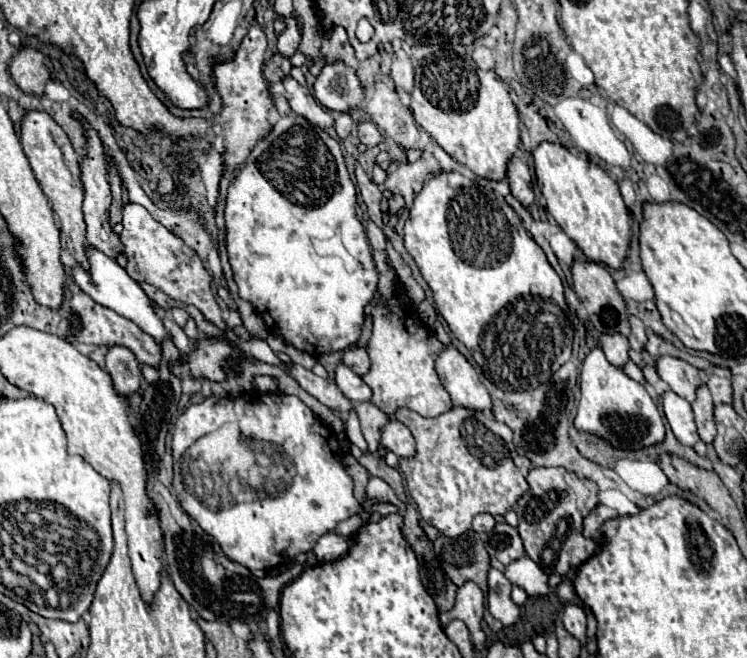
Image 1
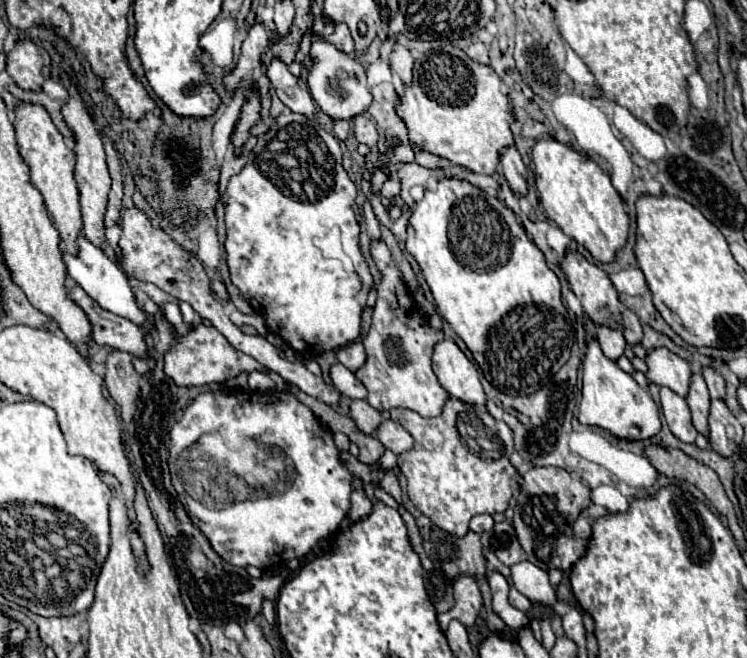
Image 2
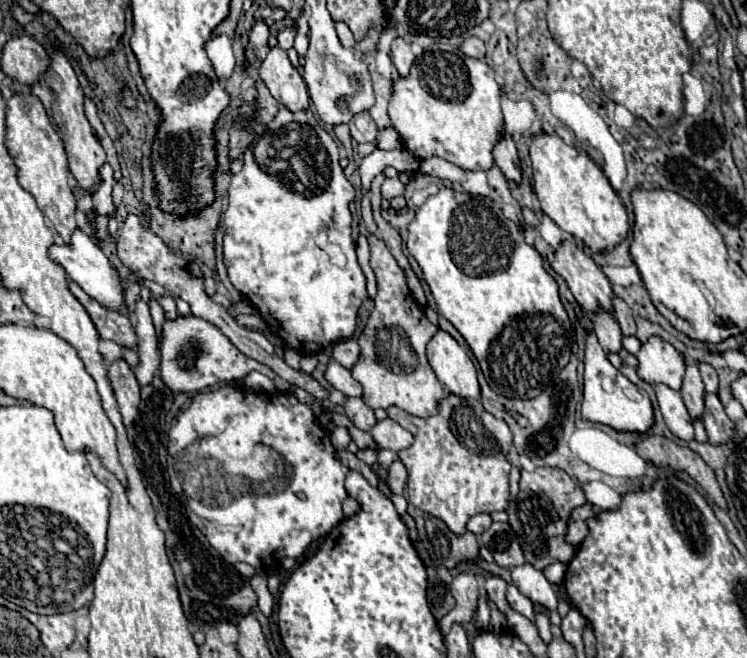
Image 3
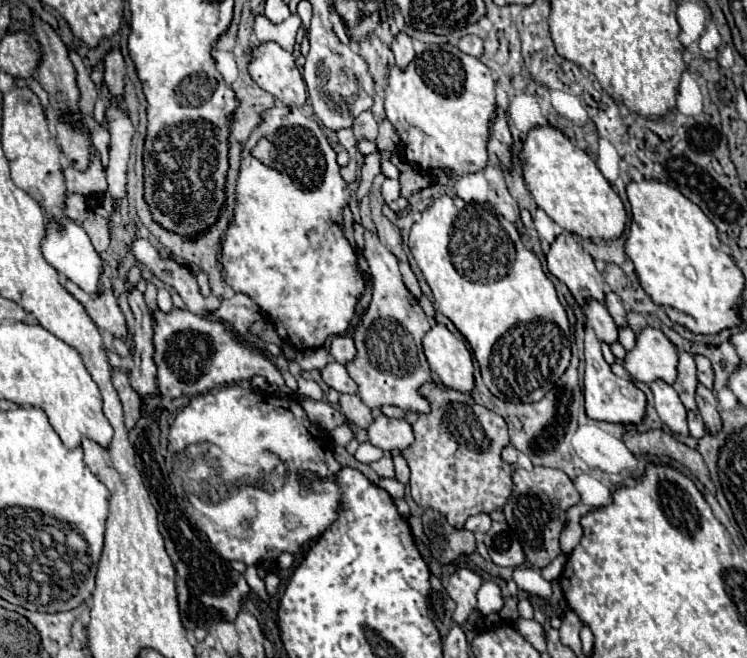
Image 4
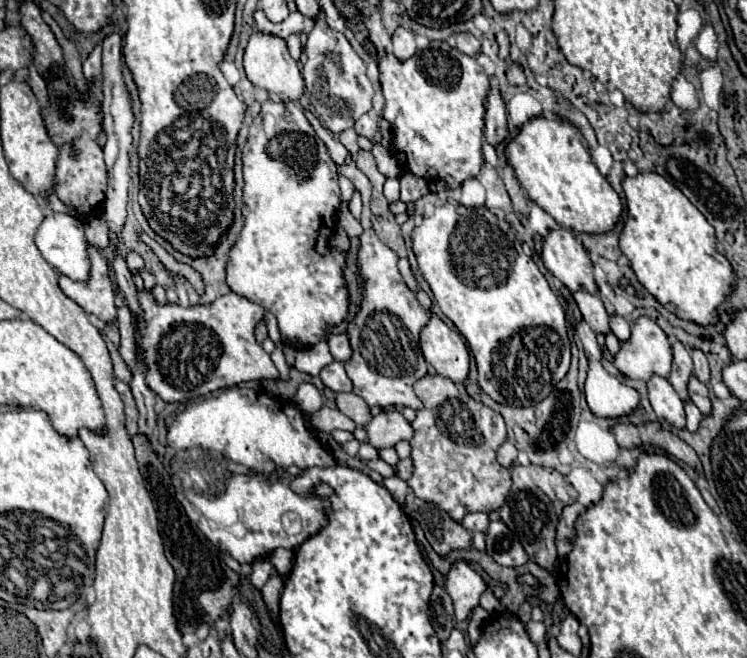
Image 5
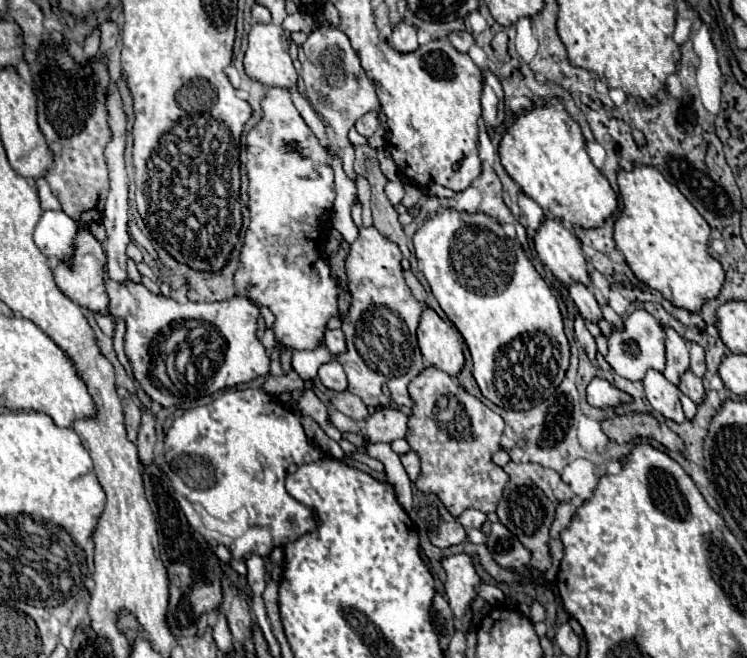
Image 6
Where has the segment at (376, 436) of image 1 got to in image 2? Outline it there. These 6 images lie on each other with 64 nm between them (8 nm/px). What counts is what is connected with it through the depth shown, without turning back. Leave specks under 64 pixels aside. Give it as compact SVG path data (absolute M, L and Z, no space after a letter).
M354 400L350 404L350 416L356 422L358 430L366 436L374 436L374 430L380 426L382 416L376 408L372 408L366 400Z

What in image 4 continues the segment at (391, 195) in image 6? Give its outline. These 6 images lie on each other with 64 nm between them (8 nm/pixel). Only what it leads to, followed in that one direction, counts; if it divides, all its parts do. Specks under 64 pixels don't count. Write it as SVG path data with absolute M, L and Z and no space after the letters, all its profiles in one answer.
M386 178L384 184L382 184L382 196L384 196L386 204L390 204L392 200L396 200L400 196L400 182Z

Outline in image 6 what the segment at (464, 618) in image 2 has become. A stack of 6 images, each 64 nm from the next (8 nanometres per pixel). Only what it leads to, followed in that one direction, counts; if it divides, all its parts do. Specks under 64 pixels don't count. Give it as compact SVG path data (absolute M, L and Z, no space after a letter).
M456 554L442 560L442 566L448 574L446 578L446 596L454 610L456 618L462 618L470 604L478 598L476 588L480 586L480 576L472 566L472 558L468 554Z

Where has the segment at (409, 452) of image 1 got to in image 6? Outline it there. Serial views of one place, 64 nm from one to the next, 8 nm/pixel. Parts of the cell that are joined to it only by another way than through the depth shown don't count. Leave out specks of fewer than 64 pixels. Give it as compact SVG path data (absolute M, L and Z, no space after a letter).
M384 408L384 410L376 410L374 414L370 414L362 428L364 428L364 434L368 434L372 442L390 444L406 436L406 422L408 422L408 416L402 414L400 410Z

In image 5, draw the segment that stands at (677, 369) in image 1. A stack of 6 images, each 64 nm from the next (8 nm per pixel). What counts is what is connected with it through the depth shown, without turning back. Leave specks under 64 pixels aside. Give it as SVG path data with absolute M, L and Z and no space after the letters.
M638 318L632 326L632 338L620 346L622 348L614 356L614 364L624 376L644 382L648 382L652 374L664 378L670 376L670 340L664 330L650 318Z

